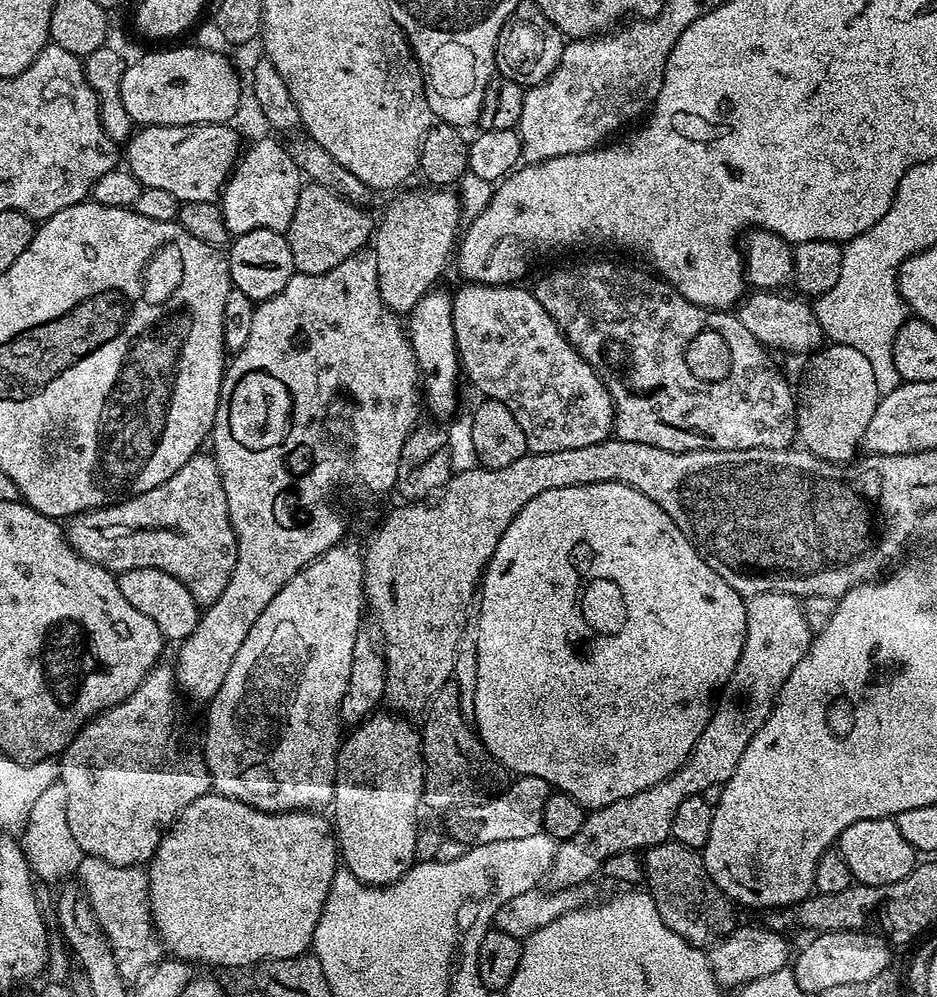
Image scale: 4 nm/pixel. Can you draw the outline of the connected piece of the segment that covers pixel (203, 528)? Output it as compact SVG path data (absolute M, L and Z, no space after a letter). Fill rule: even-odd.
M208 454L192 456L174 478L166 478L162 486L154 486L154 490L146 490L146 494L71 517L66 524L66 535L68 545L79 556L102 566L107 572L119 574L125 568L157 568L174 574L201 606L212 604L222 590L226 590L236 561L236 535L228 517L222 478L215 459Z

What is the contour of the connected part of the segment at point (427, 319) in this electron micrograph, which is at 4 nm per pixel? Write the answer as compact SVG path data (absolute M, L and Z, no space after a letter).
M440 291L429 292L412 307L406 316L406 331L416 360L420 364L422 396L426 401L427 411L429 408L436 416L451 417L457 411L456 379L461 379L462 369L452 321L452 296L448 292L446 294Z

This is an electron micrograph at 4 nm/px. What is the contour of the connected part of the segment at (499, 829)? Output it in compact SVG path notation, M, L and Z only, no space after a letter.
M516 776L514 782L516 784L509 783L499 794L483 802L463 804L451 809L447 813L447 831L450 836L452 831L453 838L460 846L471 846L490 842L510 842L514 838L527 838L543 832L542 810L546 810L550 785L542 778L533 776Z

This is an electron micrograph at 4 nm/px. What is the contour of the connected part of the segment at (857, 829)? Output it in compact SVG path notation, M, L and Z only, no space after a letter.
M866 818L846 826L838 841L838 851L846 858L846 866L850 866L853 881L866 886L886 886L890 882L898 882L910 874L918 863L918 853L898 830L895 819Z

